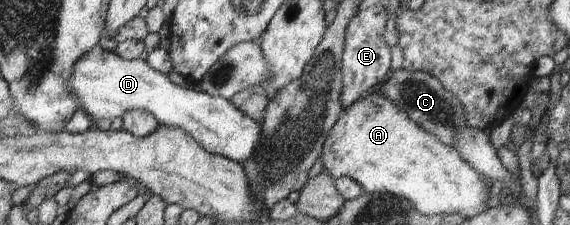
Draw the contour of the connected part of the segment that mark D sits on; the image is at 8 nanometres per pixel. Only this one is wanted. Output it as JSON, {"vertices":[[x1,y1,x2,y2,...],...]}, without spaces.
{"vertices":[[99,44,75,62,69,88,80,102,80,108,93,121,100,118,112,121,129,110,147,110,160,125,175,126,189,134,207,152,238,163,249,160,259,145,261,124,235,108,230,100,211,96,205,91,181,88,168,75,151,68,147,61,125,60,115,52,104,50]]}

